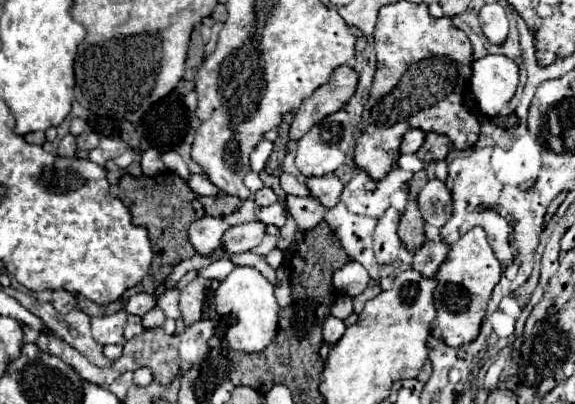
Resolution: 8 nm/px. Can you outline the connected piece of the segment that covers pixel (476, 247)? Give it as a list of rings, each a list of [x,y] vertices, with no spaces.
[[[474,227],[468,233],[464,233],[454,245],[450,245],[448,257],[436,273],[438,285],[432,293],[436,319],[430,323],[430,333],[452,347],[460,347],[474,341],[478,337],[490,293],[494,285],[500,281],[500,273],[500,261],[494,257],[484,229]]]

